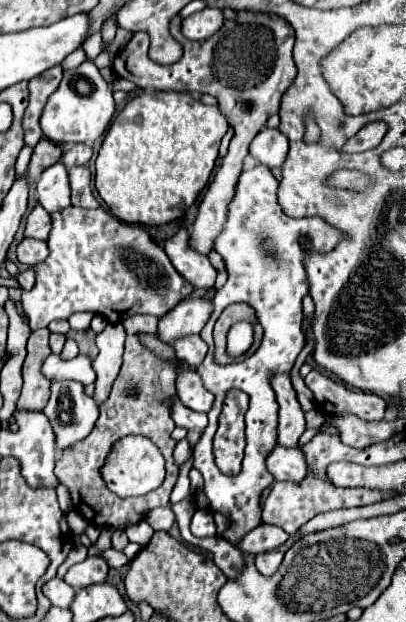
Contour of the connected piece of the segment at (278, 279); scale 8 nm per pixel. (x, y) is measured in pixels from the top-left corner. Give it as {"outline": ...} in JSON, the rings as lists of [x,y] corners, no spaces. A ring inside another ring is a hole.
{"outline":[[[257,165],[251,171],[241,173],[239,177],[239,183],[235,187],[235,197],[229,203],[223,233],[219,233],[219,237],[215,239],[215,249],[225,261],[229,279],[213,297],[215,313],[211,315],[205,329],[201,331],[203,341],[209,345],[209,353],[195,367],[205,389],[215,395],[213,407],[207,413],[209,425],[201,435],[199,445],[193,451],[195,469],[199,469],[205,479],[203,493],[209,501],[209,509],[213,511],[213,517],[217,523],[217,537],[229,541],[231,545],[239,545],[245,533],[261,525],[261,495],[273,483],[273,477],[265,467],[265,459],[277,447],[277,401],[269,385],[269,373],[291,371],[297,355],[305,345],[305,335],[301,333],[301,319],[303,319],[301,301],[309,291],[307,291],[307,275],[303,273],[303,249],[299,247],[299,237],[307,235],[315,251],[327,253],[335,245],[339,245],[345,235],[343,231],[329,225],[321,217],[291,219],[283,215],[277,203],[277,185],[279,181],[263,165]],[[233,303],[251,305],[265,335],[263,335],[261,347],[249,359],[245,359],[243,363],[221,367],[213,363],[211,331],[215,321],[223,313],[223,309]],[[229,389],[241,389],[251,397],[249,411],[245,415],[246,447],[243,469],[237,477],[219,475],[217,465],[213,461],[213,435],[217,431],[217,417],[221,413],[223,397]]]}

